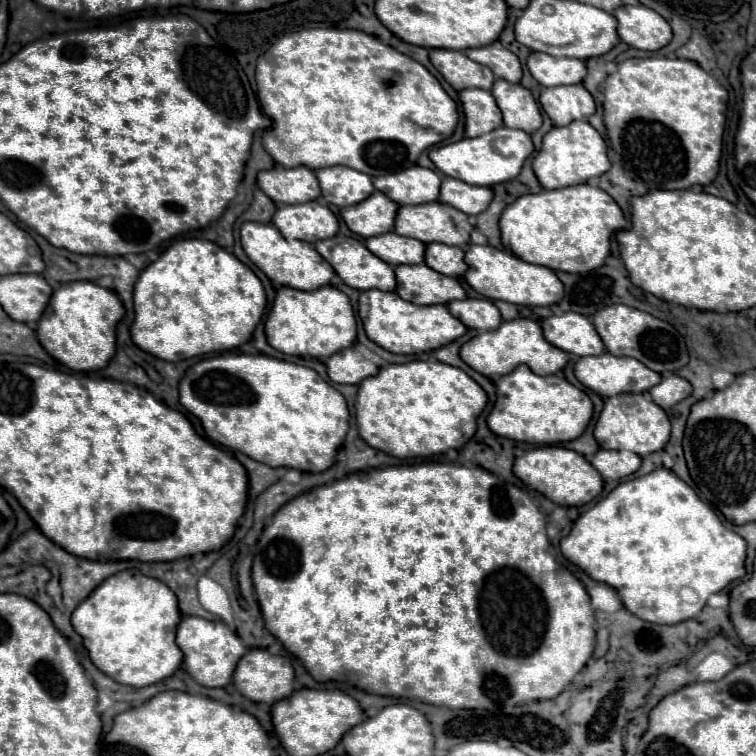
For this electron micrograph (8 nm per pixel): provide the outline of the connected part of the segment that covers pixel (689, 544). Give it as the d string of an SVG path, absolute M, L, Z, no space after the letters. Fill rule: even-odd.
M655 469L643 477L619 483L607 497L581 513L571 533L561 539L561 553L573 565L581 567L593 581L611 585L627 611L661 625L675 625L695 617L705 607L709 595L741 579L745 575L745 549L745 539L729 531L715 511L697 497L696 491L669 469Z

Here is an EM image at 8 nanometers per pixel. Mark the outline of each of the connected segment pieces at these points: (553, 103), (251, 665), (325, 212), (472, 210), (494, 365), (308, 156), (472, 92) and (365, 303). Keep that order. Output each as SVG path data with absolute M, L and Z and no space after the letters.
M581 83L543 89L539 103L555 125L569 125L575 119L587 119L595 113L595 101Z
M249 649L233 675L235 689L259 703L275 703L293 693L293 665L283 655L271 655L267 649Z
M317 201L301 205L281 205L271 221L285 239L301 239L315 243L319 239L329 239L337 233L337 217L329 207L319 205Z
M443 177L439 201L445 205L451 205L467 215L479 215L489 207L493 199L493 191L489 187L477 187L467 185L453 177Z
M531 319L503 321L499 325L499 329L479 333L473 339L469 339L467 343L463 343L459 355L471 369L475 369L477 373L481 373L489 379L507 375L517 365L527 365L535 375L553 375L553 373L561 371L569 361L569 355L565 351L561 351L545 341L541 327Z
M303 29L303 31L289 33L289 35L281 37L275 45L269 47L269 51L265 51L257 59L255 81L257 81L257 95L259 95L259 103L263 107L263 113L273 121L271 129L263 133L263 147L273 157L273 161L283 167L303 165L303 167L317 171L327 165L347 165L351 169L359 169L361 173L367 173L369 177L379 177L379 175L387 175L387 173L395 173L395 171L413 167L423 149L451 137L451 133L457 125L455 101L443 91L439 81L421 63L417 63L415 59L381 43L377 37L361 33L361 31L353 31L353 29Z
M463 89L459 99L465 113L465 135L479 137L503 125L501 111L489 91L483 89Z
M367 289L359 295L359 317L363 321L367 337L379 347L391 353L423 353L439 349L455 339L459 339L467 327L455 319L445 305L413 305L403 301L395 291Z

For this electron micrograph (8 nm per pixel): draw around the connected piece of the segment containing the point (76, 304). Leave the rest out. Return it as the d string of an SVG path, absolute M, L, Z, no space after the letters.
M71 281L53 291L35 333L43 349L65 367L73 371L103 369L115 353L115 325L123 313L115 291L91 281Z

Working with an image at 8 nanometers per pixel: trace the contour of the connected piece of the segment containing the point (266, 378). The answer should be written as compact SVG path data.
M223 352L207 357L199 363L195 363L193 367L187 369L187 373L183 375L181 383L179 383L179 401L181 405L193 413L201 425L203 425L203 431L209 439L213 439L215 443L221 443L229 449L237 449L245 455L249 455L251 459L259 461L259 463L265 463L269 467L293 467L293 469L299 469L299 471L309 471L309 473L319 473L319 471L325 471L329 469L333 463L335 463L335 455L337 455L337 449L341 447L345 435L347 435L347 429L349 429L349 409L347 409L347 401L345 397L333 387L329 385L327 381L323 381L319 377L317 371L309 369L309 367L303 367L303 365L297 365L297 363L289 363L289 361L281 361L275 357L269 357L267 355L236 353L236 352Z

